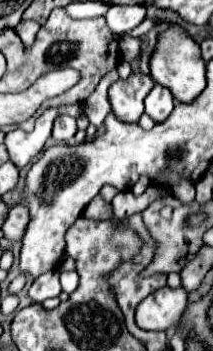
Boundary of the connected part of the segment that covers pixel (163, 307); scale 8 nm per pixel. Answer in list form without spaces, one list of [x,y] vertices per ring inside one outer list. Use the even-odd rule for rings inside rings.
[[[169,286],[159,288],[137,306],[137,326],[143,330],[173,330],[187,308],[187,292],[183,288],[171,290]]]

